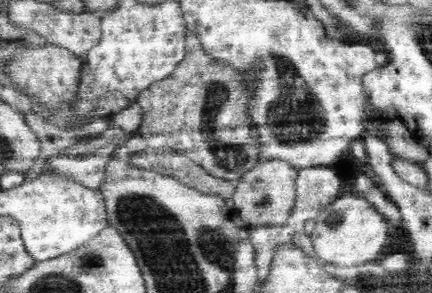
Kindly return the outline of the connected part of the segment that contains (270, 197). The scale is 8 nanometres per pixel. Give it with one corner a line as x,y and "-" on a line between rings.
273,160
259,163
250,172
237,180
234,199
234,211
247,223
250,229
256,227
280,227
288,221
295,205
296,178
299,171
286,161

